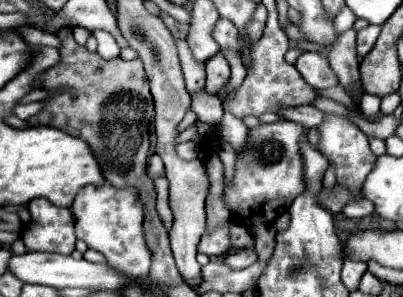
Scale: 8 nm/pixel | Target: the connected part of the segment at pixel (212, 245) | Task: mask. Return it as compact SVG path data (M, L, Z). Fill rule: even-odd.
M228 226L216 228L216 230L206 230L202 240L200 240L200 252L208 256L220 256L226 250L230 250L230 236L228 236Z

